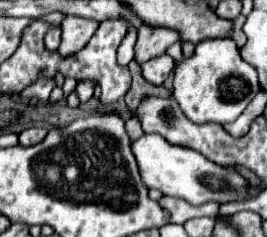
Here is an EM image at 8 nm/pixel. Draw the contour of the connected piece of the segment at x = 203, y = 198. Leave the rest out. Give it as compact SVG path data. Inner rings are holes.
M144 134L132 142L132 152L138 160L142 182L148 188L160 190L164 196L178 196L192 204L204 202L232 202L232 200L246 200L248 180L240 176L234 168L218 166L210 162L206 156L192 148L182 148L166 142L160 134Z

